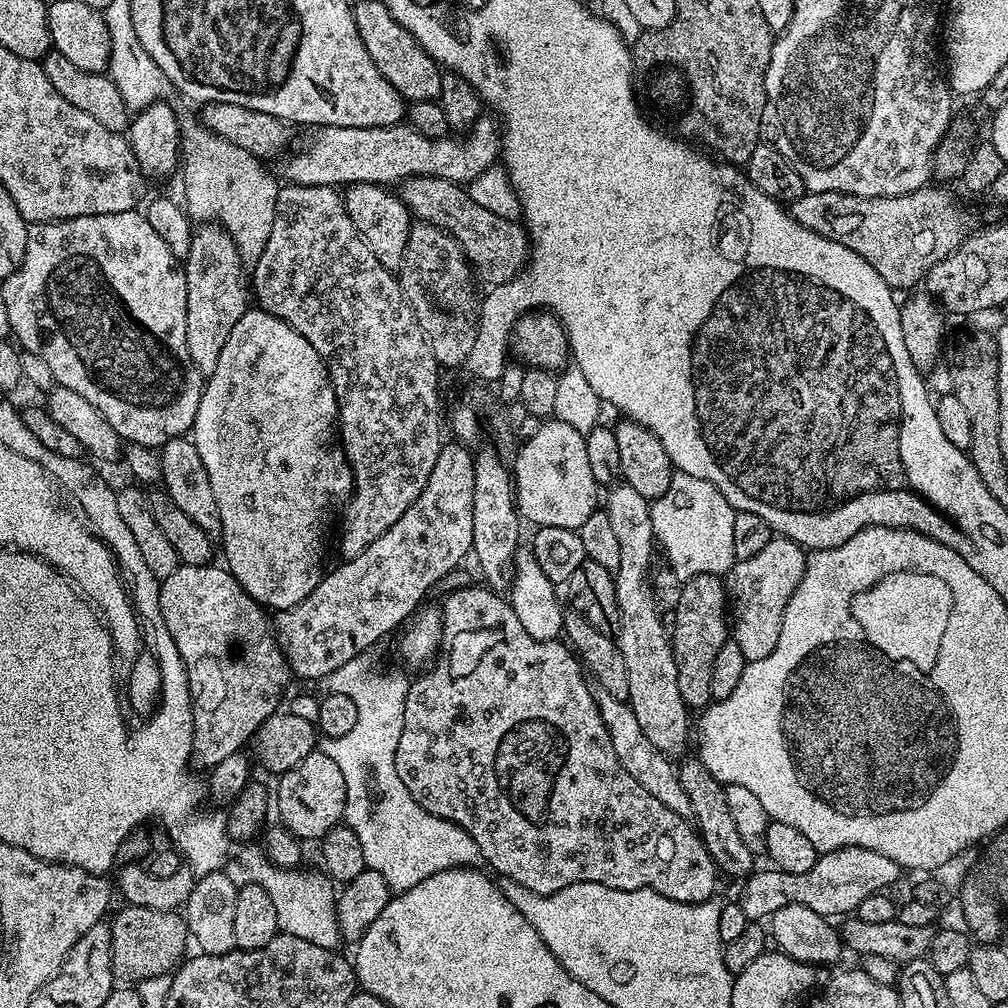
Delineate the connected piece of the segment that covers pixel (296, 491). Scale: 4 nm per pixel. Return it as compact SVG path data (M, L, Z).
M259 306L249 307L242 314L240 322L230 330L230 338L226 346L222 346L222 354L218 354L218 366L214 366L214 374L204 380L204 392L200 395L198 414L192 423L190 438L202 458L202 466L206 466L206 474L210 474L210 486L214 486L214 499L218 501L218 510L222 514L220 536L224 540L224 556L228 559L226 568L265 609L283 610L298 606L298 602L302 602L302 598L306 598L310 590L318 586L321 576L325 575L324 524L330 523L335 516L337 519L338 513L347 505L348 497L354 491L352 468L344 455L344 445L340 443L338 435L339 419L336 391L328 377L328 367L318 350L314 350L314 346L310 346L310 342L306 342L306 338L302 338L302 334L298 334L294 326L282 322L282 318L265 312Z

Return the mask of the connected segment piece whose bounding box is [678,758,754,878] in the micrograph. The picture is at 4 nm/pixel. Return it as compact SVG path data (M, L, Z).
M684 758L679 761L678 771L686 794L690 794L691 819L698 829L701 842L706 846L710 858L723 875L725 872L728 876L747 877L754 868L752 865L754 854L746 846L746 842L742 842L742 837L738 835L738 830L734 827L734 817L730 814L730 806L726 806L724 785L718 778L714 778L714 774L710 774L710 770L706 770L706 766L700 759L688 759Z

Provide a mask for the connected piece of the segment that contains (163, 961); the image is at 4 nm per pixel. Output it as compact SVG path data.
M133 904L121 909L110 920L110 966L113 981L124 986L138 986L144 980L169 975L185 955L184 947L190 944L188 926L183 915L179 911L146 910L146 906Z

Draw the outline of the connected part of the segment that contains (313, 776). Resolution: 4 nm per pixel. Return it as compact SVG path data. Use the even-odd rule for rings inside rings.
M317 750L306 754L302 762L298 762L290 770L279 773L277 780L280 781L276 784L276 794L274 790L274 812L280 815L279 823L297 840L319 842L331 828L337 827L343 821L346 806L346 781L342 778L342 770L338 770L338 766L334 763L334 758L327 756L324 751Z

